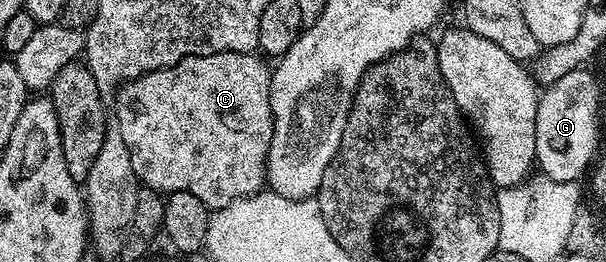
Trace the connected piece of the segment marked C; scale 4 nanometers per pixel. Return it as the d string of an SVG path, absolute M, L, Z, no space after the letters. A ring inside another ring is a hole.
M216 52L210 56L187 56L177 64L171 65L170 68L160 68L154 72L147 72L143 76L138 76L135 80L122 83L115 96L115 101L117 100L115 126L121 131L123 142L127 142L127 150L131 154L131 170L135 170L138 181L144 187L154 188L162 194L170 192L195 194L195 198L199 198L199 202L203 202L211 210L227 206L243 196L255 196L262 191L267 184L265 163L267 162L267 150L271 146L271 134L273 133L273 115L269 101L271 68L264 62L266 63L260 55L244 52Z

